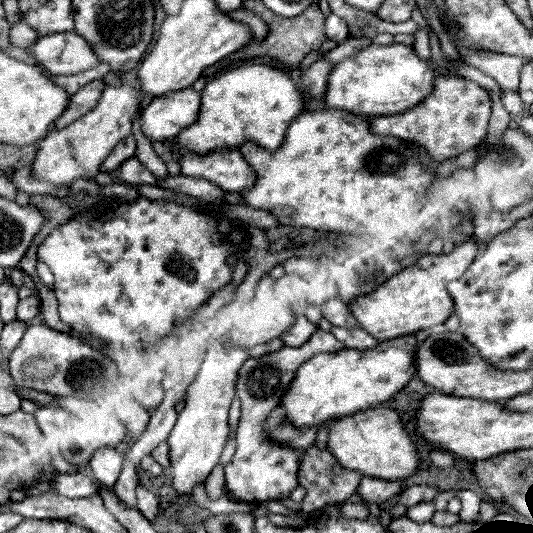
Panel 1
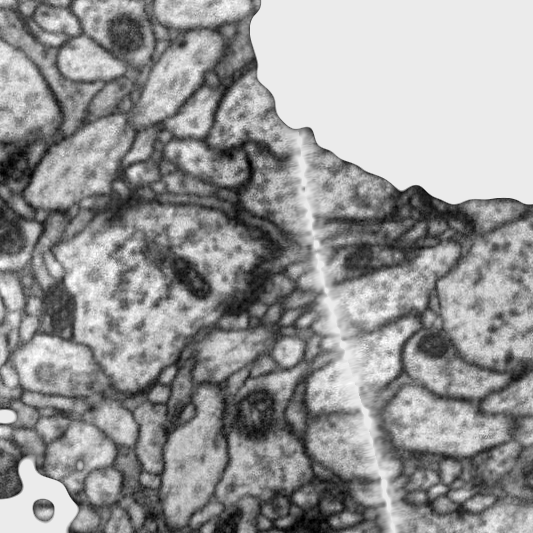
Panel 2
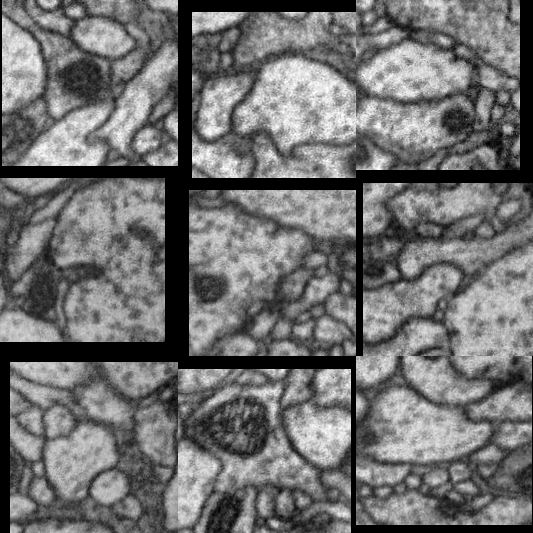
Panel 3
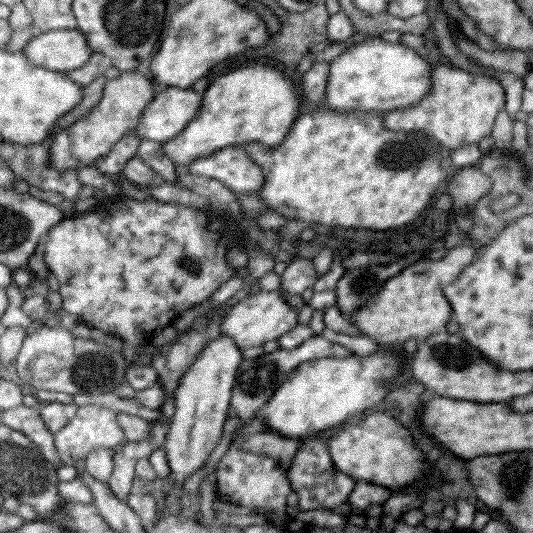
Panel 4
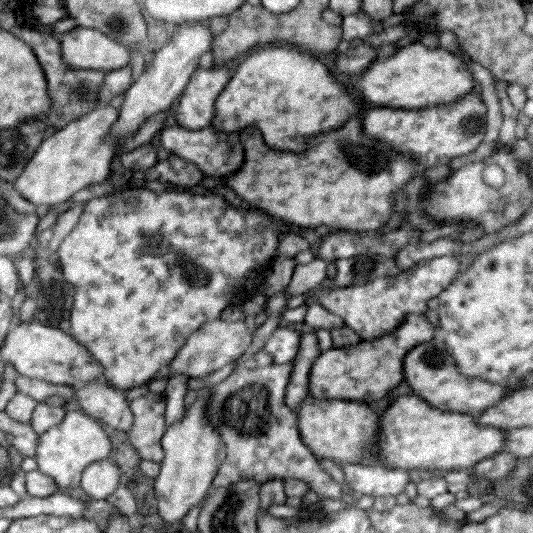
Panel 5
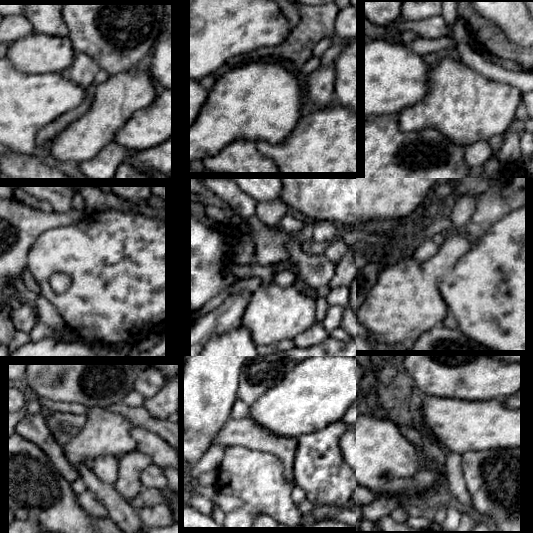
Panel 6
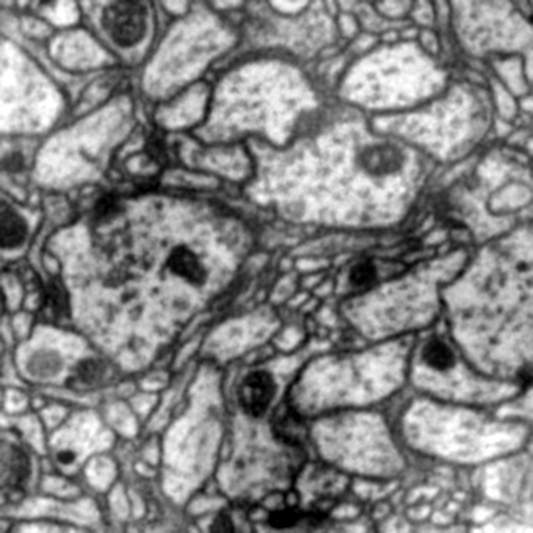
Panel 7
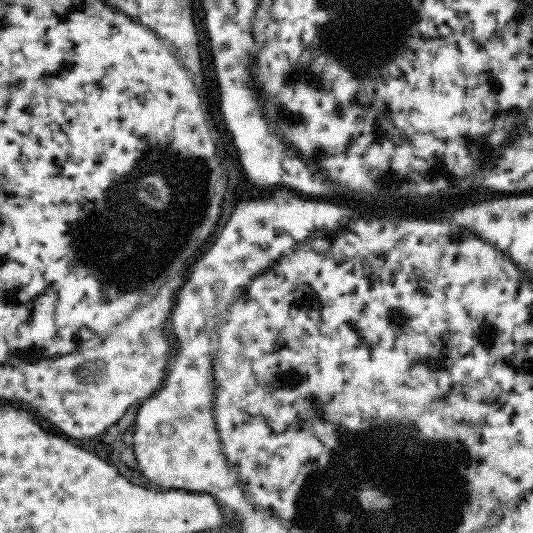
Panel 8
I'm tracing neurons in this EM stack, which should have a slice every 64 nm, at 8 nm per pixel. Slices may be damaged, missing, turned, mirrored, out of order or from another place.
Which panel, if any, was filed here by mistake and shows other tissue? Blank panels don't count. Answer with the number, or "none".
8

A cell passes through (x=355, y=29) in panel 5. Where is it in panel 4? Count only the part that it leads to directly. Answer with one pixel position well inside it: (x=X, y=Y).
(x=340, y=29)

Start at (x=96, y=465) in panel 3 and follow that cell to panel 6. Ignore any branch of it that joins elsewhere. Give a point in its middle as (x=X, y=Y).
(x=105, y=434)

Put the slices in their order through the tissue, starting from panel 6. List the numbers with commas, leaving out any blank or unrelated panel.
6, 4, 1, 7, 2, 5, 3

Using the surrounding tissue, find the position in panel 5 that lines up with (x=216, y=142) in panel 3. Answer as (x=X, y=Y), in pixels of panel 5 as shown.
(x=202, y=130)

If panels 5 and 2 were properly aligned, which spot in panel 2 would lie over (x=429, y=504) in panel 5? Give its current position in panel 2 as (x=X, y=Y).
(x=426, y=494)

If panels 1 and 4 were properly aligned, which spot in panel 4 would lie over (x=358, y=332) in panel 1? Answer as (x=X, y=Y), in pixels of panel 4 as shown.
(x=352, y=336)

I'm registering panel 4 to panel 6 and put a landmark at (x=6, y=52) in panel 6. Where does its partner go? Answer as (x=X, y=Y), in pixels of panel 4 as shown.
(x=14, y=48)

